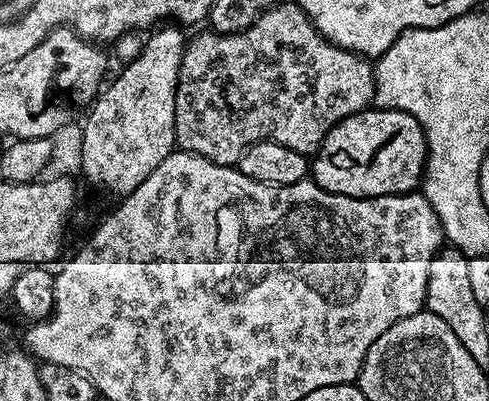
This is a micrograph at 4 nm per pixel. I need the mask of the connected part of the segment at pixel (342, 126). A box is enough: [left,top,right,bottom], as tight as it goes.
[309,107,426,197]

